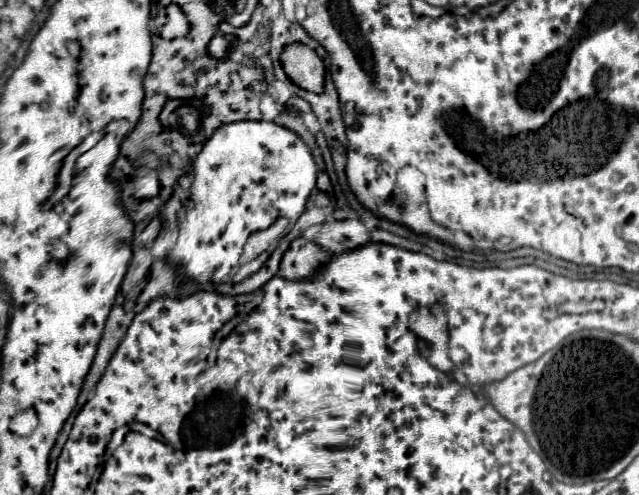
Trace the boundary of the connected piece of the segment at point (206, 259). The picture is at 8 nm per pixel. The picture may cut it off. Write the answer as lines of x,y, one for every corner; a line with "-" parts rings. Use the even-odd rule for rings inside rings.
232,122
220,126
212,138
204,142
192,160
190,176
190,190
195,190
195,202
187,202
187,210
191,210
186,212
182,203
185,194
178,188
160,208
162,230
168,228
178,214
182,215
178,238
168,252
168,260
178,266
184,280
238,284
264,264
262,258
240,264
242,246
248,236
266,230
278,216
286,216
292,224
300,218
316,186
316,164
296,132
274,122

